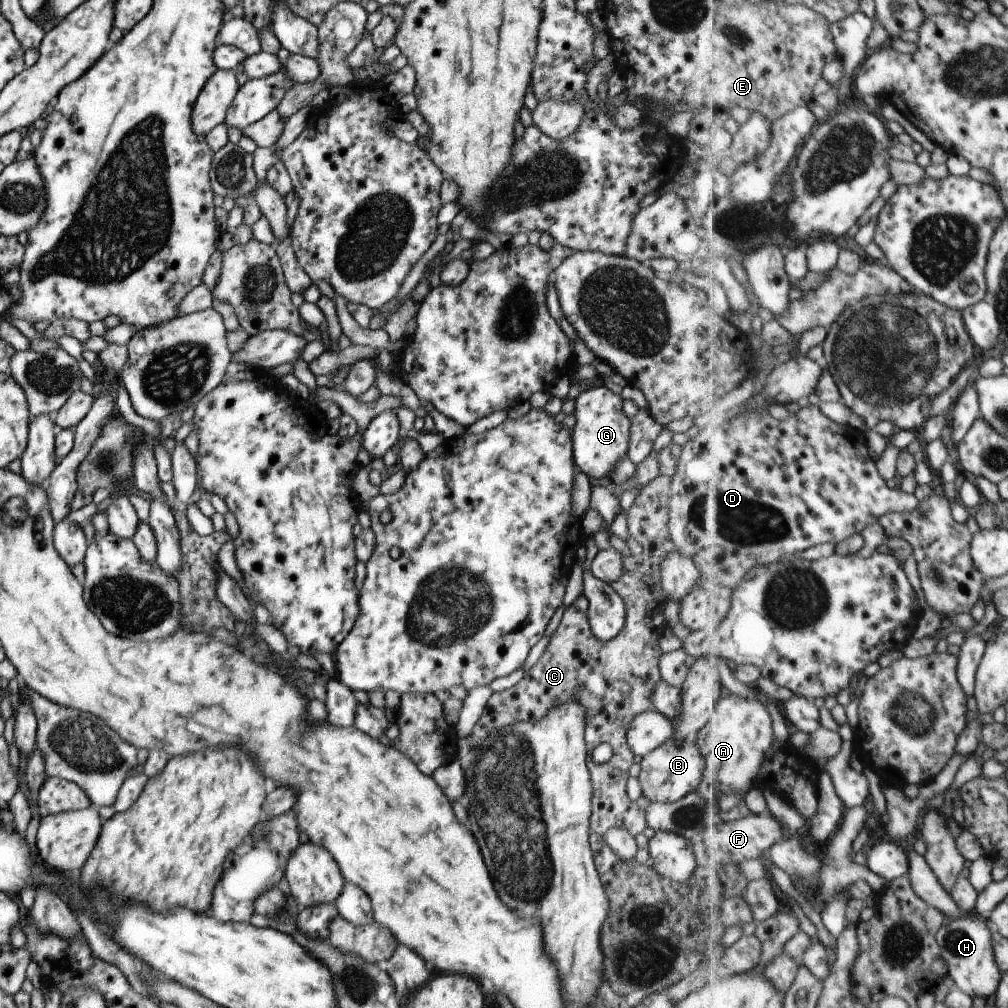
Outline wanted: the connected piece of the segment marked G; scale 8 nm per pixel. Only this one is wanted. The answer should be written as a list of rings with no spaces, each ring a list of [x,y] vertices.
[[[603,384],[599,387],[590,387],[573,399],[573,413],[575,416],[575,424],[571,431],[573,463],[574,466],[578,467],[579,471],[591,479],[609,478],[613,466],[619,460],[627,457],[627,448],[633,436],[629,433],[629,419],[622,411],[622,400],[618,394],[611,392]]]

